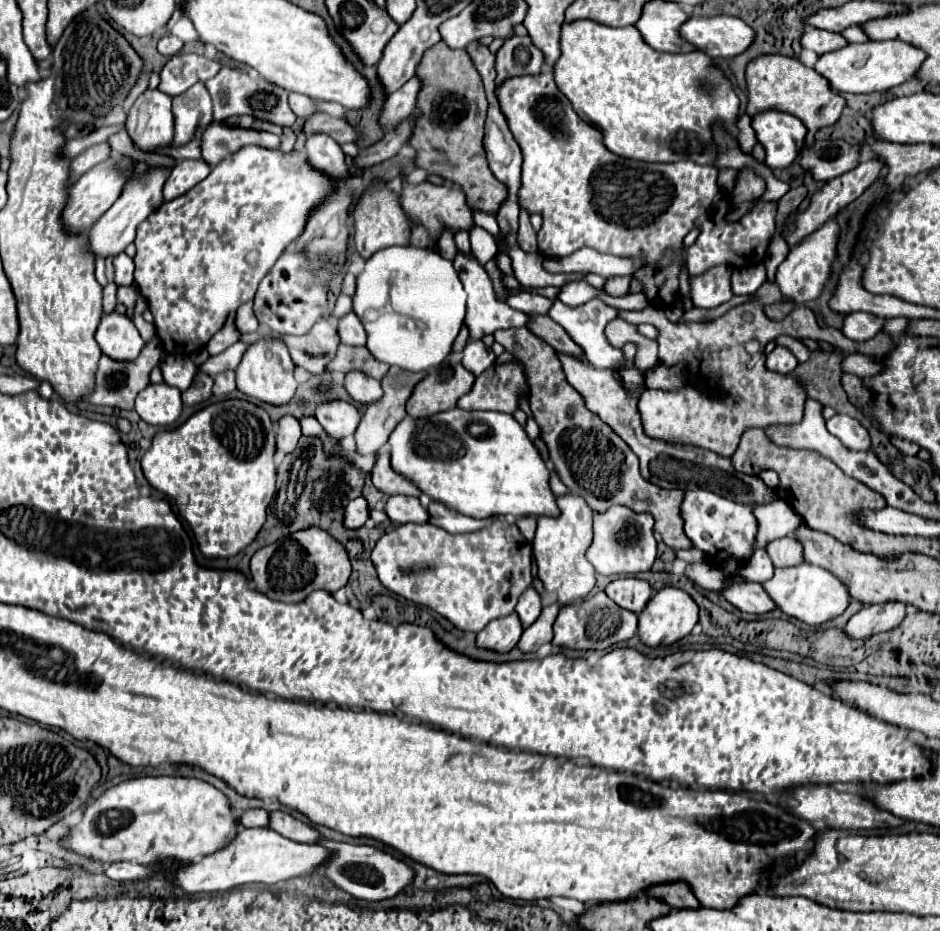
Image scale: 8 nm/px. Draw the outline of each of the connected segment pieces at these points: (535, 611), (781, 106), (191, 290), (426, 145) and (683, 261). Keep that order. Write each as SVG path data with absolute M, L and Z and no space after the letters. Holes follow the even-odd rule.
M530 585L522 595L520 595L520 601L516 605L516 613L520 615L520 621L524 627L530 627L538 615L542 611L542 605L540 605L540 595L538 591Z
M760 55L746 65L746 85L748 85L748 107L746 115L754 117L762 111L774 109L796 115L810 133L834 125L846 105L845 99L830 91L826 77L820 77L814 69L800 63L796 57L786 55Z
M248 145L244 149L238 149L236 153L232 153L232 157L226 157L224 161L220 161L220 165L212 167L210 175L200 181L200 185L192 187L188 193L184 193L182 197L176 197L168 203L162 203L146 221L142 221L142 225L138 227L138 235L136 235L136 257L134 257L134 281L138 283L144 299L148 301L148 309L154 315L154 325L156 325L156 333L162 341L162 347L166 353L182 353L182 355L190 355L194 351L200 351L202 347L206 347L206 343L210 341L210 337L224 325L226 317L230 313L234 313L242 303L252 301L256 295L256 289L260 285L260 281L264 279L264 275L270 271L270 267L276 263L276 259L282 255L282 251L296 241L296 237L300 237L300 233L304 231L304 221L308 221L308 213L312 213L312 209L318 209L328 197L330 193L334 193L336 189L336 179L328 177L324 171L314 169L312 165L308 165L308 159L302 157L298 151L290 151L284 153L280 149L260 149L256 145Z
M440 43L424 53L416 73L424 81L416 103L422 117L416 121L416 129L410 139L410 145L418 153L418 167L430 169L432 173L460 185L472 209L496 213L500 203L506 199L506 187L492 175L486 163L482 139L488 101L480 73L476 71L470 55L466 49L448 49L448 45Z
M552 71L506 79L504 85L496 89L496 95L508 127L524 155L522 187L518 193L520 205L524 205L530 213L540 213L544 219L542 229L538 231L538 251L544 257L566 257L582 247L592 247L600 253L616 257L642 259L642 265L636 269L634 279L642 285L642 293L646 295L648 303L656 307L672 307L676 303L682 267L686 267L686 273L690 277L696 277L716 265L748 267L764 261L772 239L786 237L794 217L800 213L798 209L792 211L784 219L784 223L778 225L778 201L756 199L748 213L744 213L738 221L730 221L730 201L724 193L720 193L716 185L718 171L714 167L702 167L692 161L644 163L614 155L604 145L600 131L576 115L568 97L560 93ZM692 229L700 229L700 235L696 243L686 249L684 237ZM666 251L672 251L674 259L670 261L670 265L658 267L658 263L666 257Z

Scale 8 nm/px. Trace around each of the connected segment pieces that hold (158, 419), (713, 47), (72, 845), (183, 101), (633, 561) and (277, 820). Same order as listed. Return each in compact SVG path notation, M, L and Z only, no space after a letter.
M150 383L136 397L136 413L150 425L168 427L172 425L182 411L180 391L166 383Z
M728 15L688 17L678 33L686 43L714 59L740 55L754 39L752 27L740 21L740 17Z
M138 777L114 785L98 799L90 801L84 809L82 821L70 827L68 835L60 839L60 847L70 853L94 859L104 867L118 861L136 861L140 865L162 865L170 861L192 863L226 845L236 835L236 831L238 823L236 815L232 815L228 807L228 799L210 783L194 777Z
M196 83L182 95L176 95L172 103L174 139L170 147L182 147L194 139L202 125L212 121L212 99L208 97L204 83Z
M614 505L604 513L594 513L594 539L586 557L600 575L634 575L650 571L656 559L656 539L652 527L654 519L650 513L636 513L620 505Z
M272 811L268 817L268 827L276 829L276 833L280 833L282 837L288 837L292 841L300 841L300 843L316 843L320 839L320 835L306 823L292 819L292 815L282 813L282 811Z

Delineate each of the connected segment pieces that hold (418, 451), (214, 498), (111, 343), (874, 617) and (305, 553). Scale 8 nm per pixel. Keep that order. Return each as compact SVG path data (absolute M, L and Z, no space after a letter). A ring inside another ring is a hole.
M454 407L428 419L404 417L392 431L388 445L392 469L412 481L432 501L448 505L448 509L476 519L492 515L558 515L558 505L548 485L550 471L524 427L508 413ZM470 421L486 423L488 433L472 437L466 431Z
M224 399L196 411L178 429L156 433L152 447L142 457L142 471L154 489L176 501L206 557L232 557L254 541L266 521L266 509L276 495L274 451L276 431L266 409L246 399Z
M116 309L102 313L102 321L96 329L96 343L100 345L104 355L118 361L136 359L140 349L144 347L144 339L140 337L132 319L118 313Z
M888 601L888 605L866 605L846 623L846 633L850 637L868 637L880 631L890 631L902 623L906 617L908 605L900 605L900 601Z
M316 527L296 531L288 535L286 541L278 539L276 543L258 549L250 559L250 575L254 587L266 593L270 599L284 603L298 603L316 589L336 593L346 585L350 573L352 565L348 551L344 551L344 545L340 545L340 541L334 541L334 537L330 533L324 533L324 529Z

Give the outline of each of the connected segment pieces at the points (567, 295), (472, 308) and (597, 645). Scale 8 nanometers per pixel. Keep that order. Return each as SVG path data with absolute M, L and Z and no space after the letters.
M572 281L560 289L558 299L568 307L578 307L578 305L584 305L586 301L594 299L596 293L598 291L592 285L588 285L586 281Z
M460 249L456 251L456 271L460 275L460 281L464 285L464 291L468 293L468 303L466 303L466 325L470 329L470 339L482 339L488 333L494 333L498 329L510 329L510 327L524 327L528 325L528 321L532 321L532 317L524 315L524 313L512 309L510 305L502 303L496 299L492 283L488 279L488 273L484 271L484 267L478 263L478 259L470 253L462 253Z
M598 591L596 595L572 603L566 607L560 607L560 613L554 621L554 645L570 647L570 649L606 649L610 645L616 645L620 641L630 639L636 633L636 613L628 613L628 609L620 609L604 591Z

